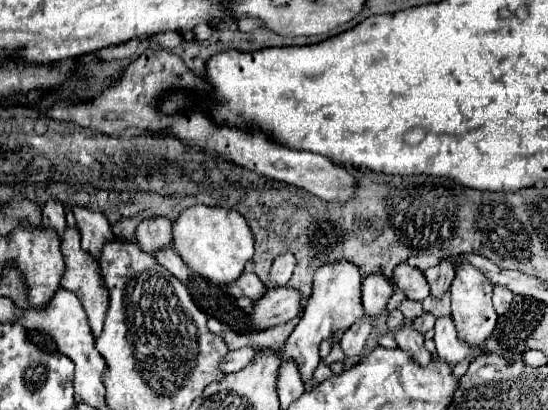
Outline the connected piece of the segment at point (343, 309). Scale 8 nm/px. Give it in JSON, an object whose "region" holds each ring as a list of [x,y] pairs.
{"region":[[[338,262],[338,264],[326,264],[314,274],[314,288],[312,296],[308,298],[308,304],[304,308],[304,314],[294,328],[294,332],[288,336],[284,348],[280,348],[282,358],[294,358],[298,362],[302,382],[306,388],[310,388],[315,369],[321,361],[320,342],[328,338],[330,334],[338,330],[348,330],[354,326],[358,320],[364,318],[364,308],[360,300],[360,286],[362,286],[362,276],[358,268],[352,262]]]}

